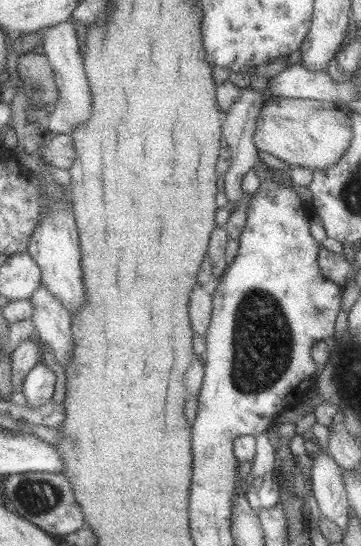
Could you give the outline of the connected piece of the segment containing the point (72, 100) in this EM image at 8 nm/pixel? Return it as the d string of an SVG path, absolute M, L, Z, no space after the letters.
M65 21L54 24L44 29L43 38L40 40L44 53L42 54L51 65L54 81L58 88L58 99L51 106L51 112L43 122L48 135L69 135L73 129L81 127L91 116L91 93L84 71L82 56L79 53L77 38L75 37L74 24Z

